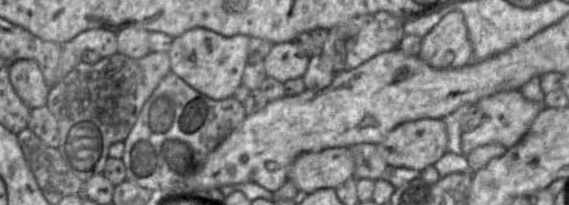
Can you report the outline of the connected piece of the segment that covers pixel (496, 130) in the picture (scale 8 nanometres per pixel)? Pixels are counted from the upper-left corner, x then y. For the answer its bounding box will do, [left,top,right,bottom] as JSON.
[461,90,543,155]

